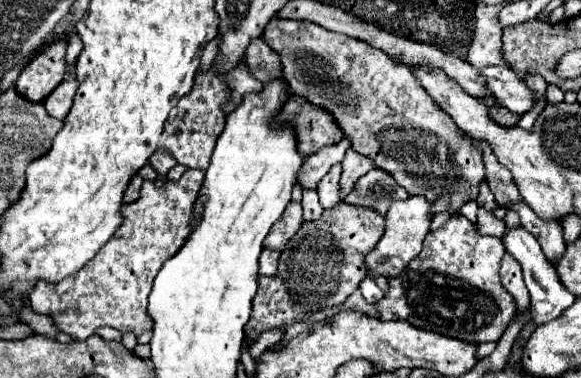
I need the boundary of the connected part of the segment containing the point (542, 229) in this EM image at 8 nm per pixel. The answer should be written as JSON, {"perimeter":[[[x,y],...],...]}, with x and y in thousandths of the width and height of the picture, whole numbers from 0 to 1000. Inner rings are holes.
{"perimeter":[[[904,532],[880,537],[876,553],[883,553],[893,569],[897,601],[904,601],[914,622],[924,627],[938,685],[945,696],[959,696],[959,685],[966,685],[966,675],[972,669],[966,590],[938,590],[935,579],[924,579],[924,569],[917,569],[917,553]]]}

